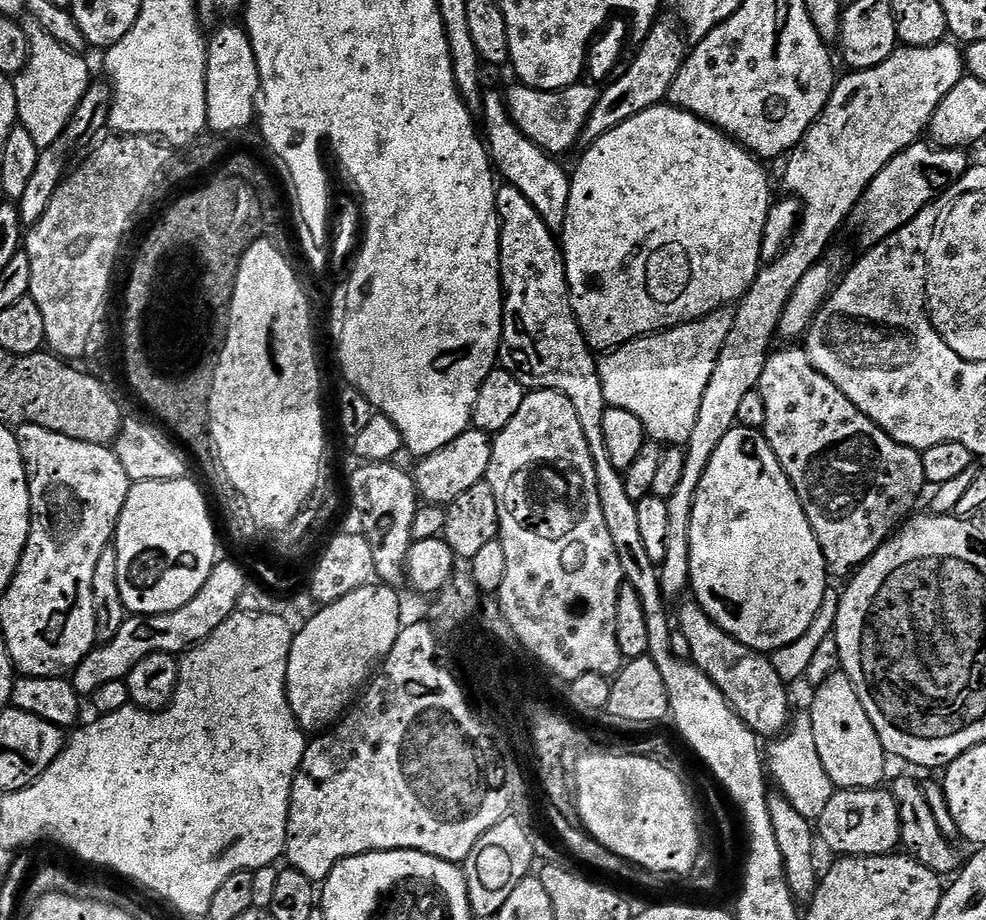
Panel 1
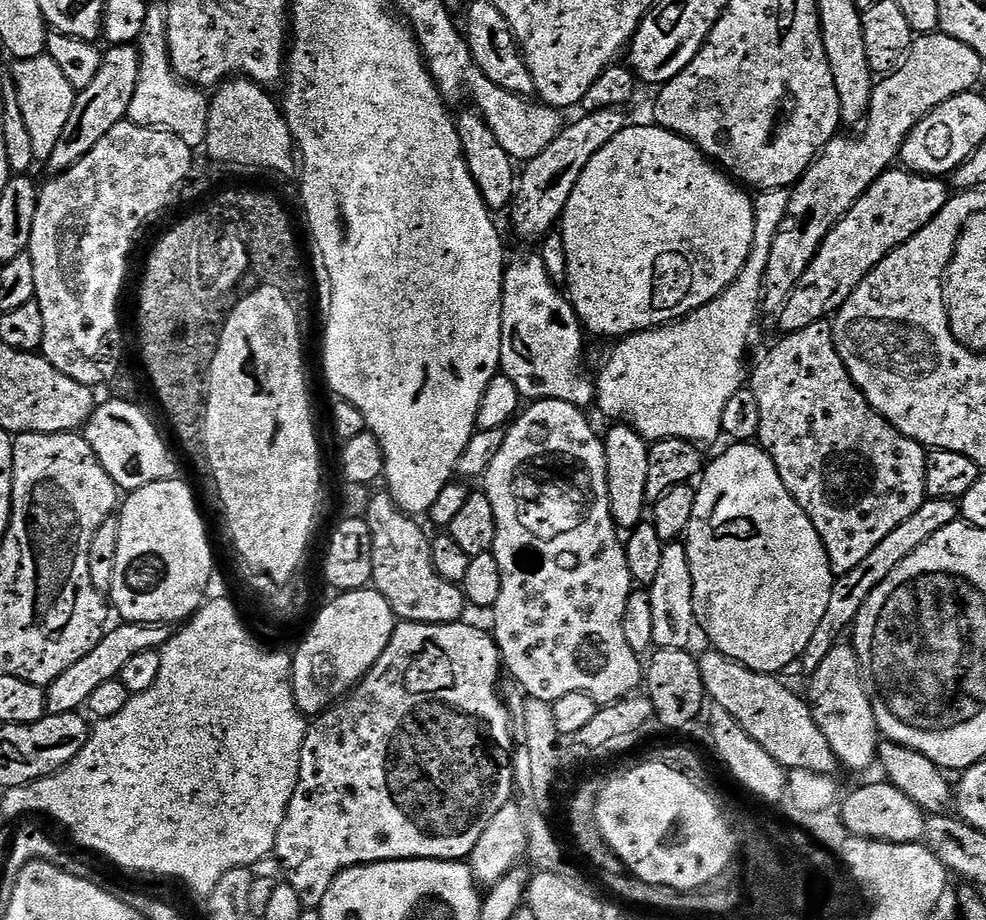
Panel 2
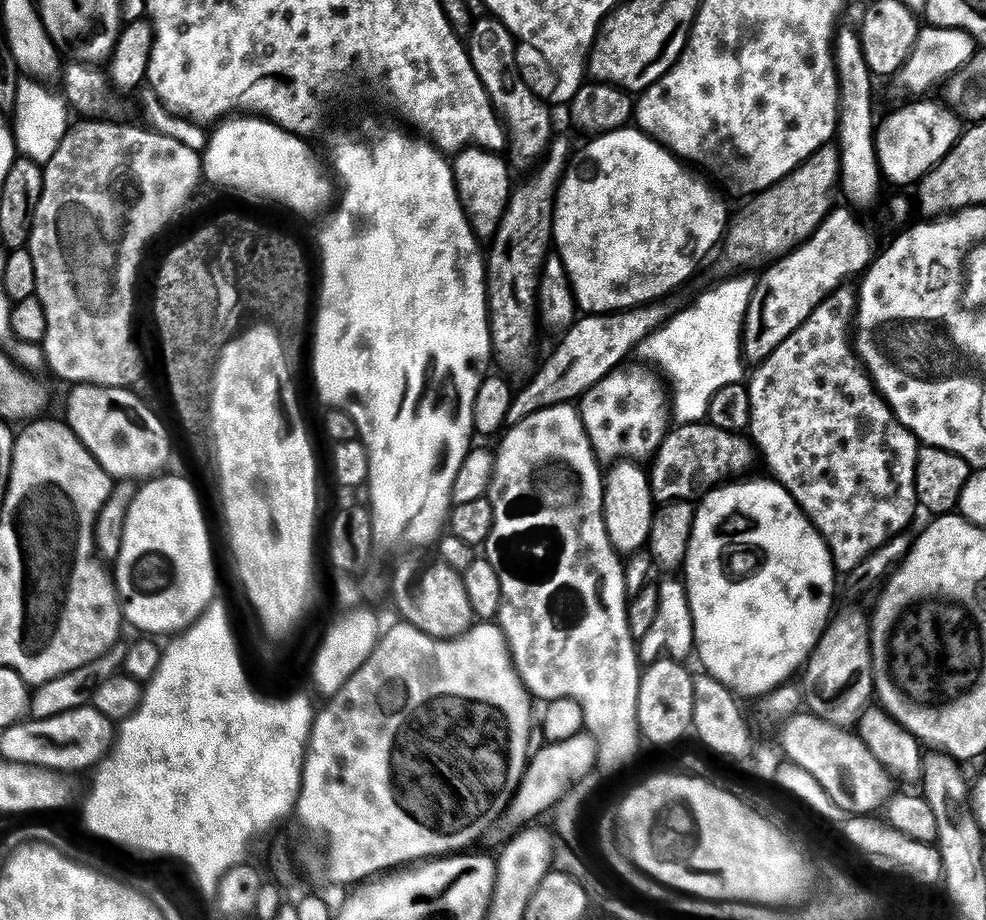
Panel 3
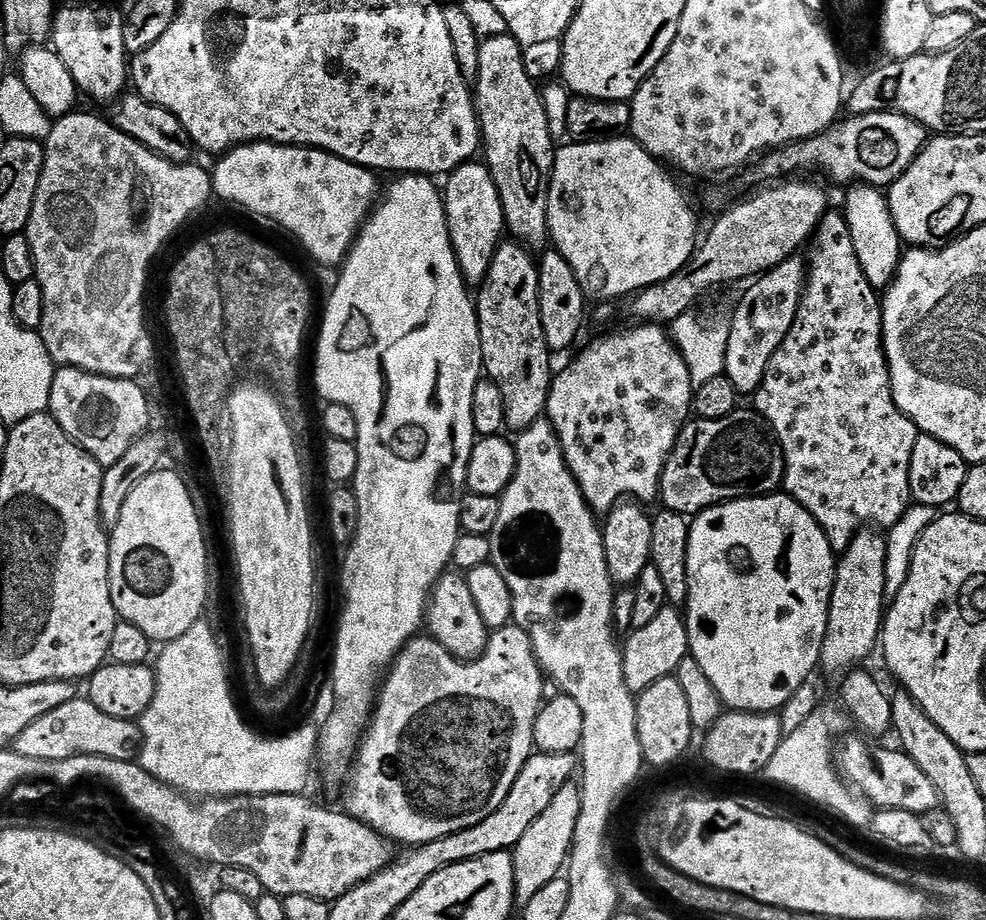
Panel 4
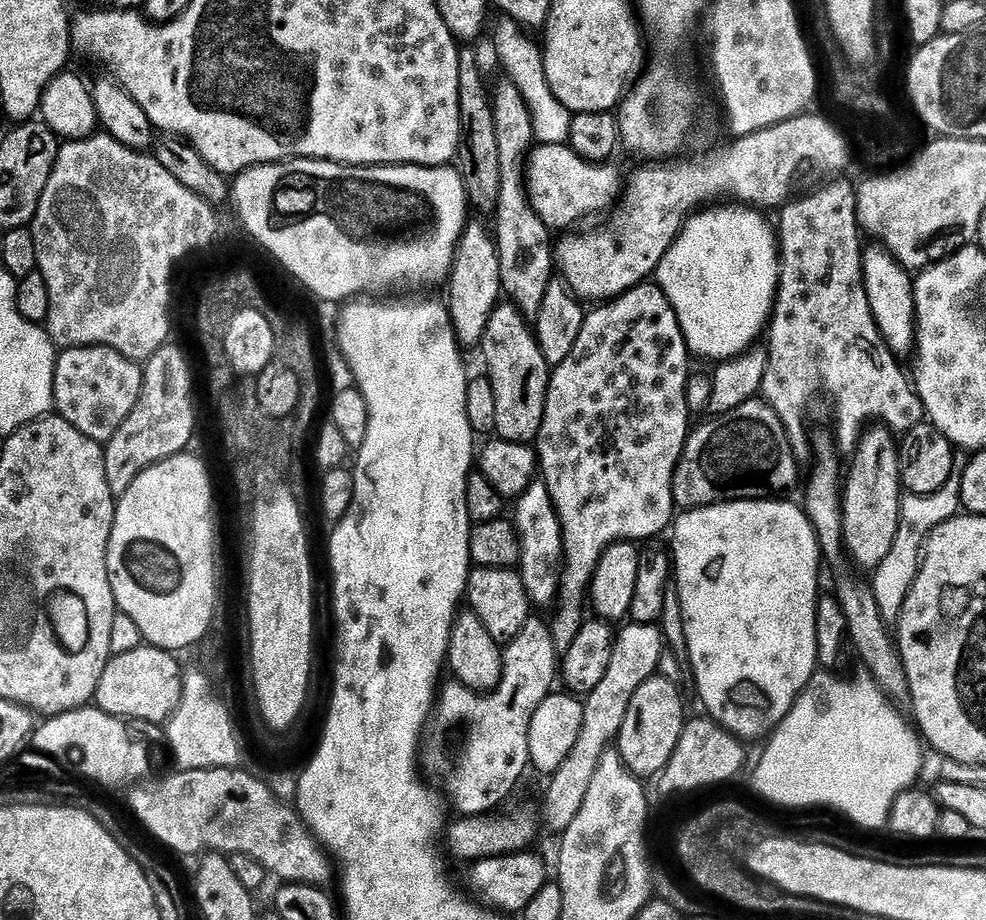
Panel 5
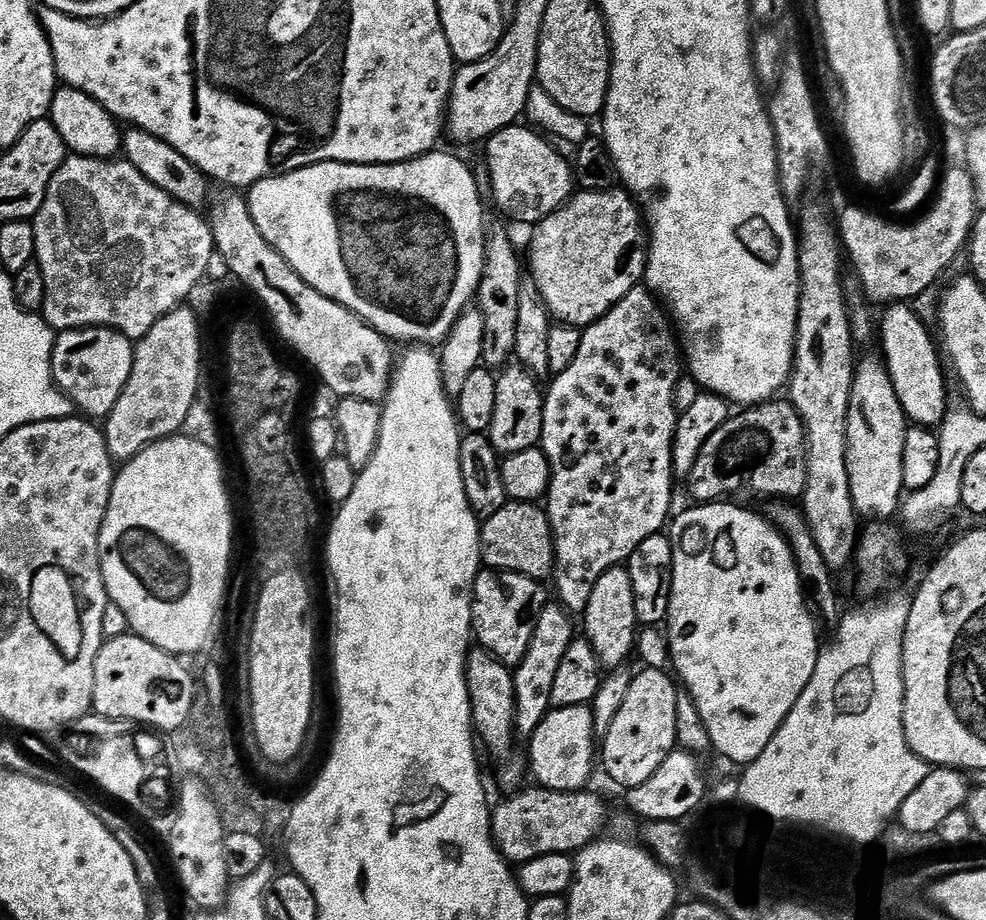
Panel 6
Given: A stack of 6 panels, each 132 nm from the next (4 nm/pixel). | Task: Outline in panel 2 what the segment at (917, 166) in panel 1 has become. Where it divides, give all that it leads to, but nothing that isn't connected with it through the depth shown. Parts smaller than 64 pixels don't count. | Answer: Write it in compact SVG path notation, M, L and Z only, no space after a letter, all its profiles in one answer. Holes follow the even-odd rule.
M900 166L881 172L878 179L856 199L852 209L845 213L826 234L824 241L820 243L820 249L809 261L808 268L792 287L791 292L787 293L783 301L785 302L784 309L780 312L781 333L787 334L802 330L806 326L823 321L833 309L842 307L855 288L863 282L868 272L874 266L878 266L878 262L882 262L882 258L886 258L893 248L906 243L918 229L926 227L940 213L950 195L949 185L947 183L944 185L944 183L943 179L909 172Z

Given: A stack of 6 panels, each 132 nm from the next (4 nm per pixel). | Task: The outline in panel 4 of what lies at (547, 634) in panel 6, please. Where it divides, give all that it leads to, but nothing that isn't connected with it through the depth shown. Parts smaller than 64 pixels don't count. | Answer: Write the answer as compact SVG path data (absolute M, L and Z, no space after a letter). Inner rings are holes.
M509 626L497 628L488 637L486 650L476 660L467 662L456 659L436 640L431 638L417 638L409 640L408 645L402 649L400 655L392 661L378 688L378 695L374 705L372 719L358 745L358 751L354 757L354 767L351 769L352 788L344 792L343 811L349 813L354 819L360 820L365 826L372 828L378 835L388 841L400 844L412 844L408 846L423 846L434 842L438 838L446 838L450 834L458 834L470 826L478 826L502 802L506 802L506 794L514 786L518 774L526 766L526 762L534 754L534 726L545 703L544 696L545 677L540 671L540 665L536 663L536 655L532 652L532 643L528 633L523 627Z

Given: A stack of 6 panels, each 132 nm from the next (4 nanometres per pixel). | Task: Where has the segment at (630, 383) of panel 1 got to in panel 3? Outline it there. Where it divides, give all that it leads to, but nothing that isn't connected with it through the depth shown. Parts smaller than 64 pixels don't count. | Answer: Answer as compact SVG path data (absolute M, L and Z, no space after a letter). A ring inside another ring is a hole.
M751 275L719 281L709 292L698 295L668 323L653 332L642 348L670 381L674 397L674 420L677 425L698 424L707 421L710 398L722 386L741 383L745 379L746 361L742 355L744 323L750 298L756 289ZM656 363L656 364L655 364ZM672 379L672 384L671 380Z

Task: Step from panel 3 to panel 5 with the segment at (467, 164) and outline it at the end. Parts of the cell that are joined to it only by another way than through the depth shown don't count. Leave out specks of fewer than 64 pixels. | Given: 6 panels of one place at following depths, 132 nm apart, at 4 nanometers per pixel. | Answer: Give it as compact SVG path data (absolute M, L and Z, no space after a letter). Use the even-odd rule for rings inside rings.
M469 223L456 247L452 272L446 281L448 300L446 307L452 318L452 329L461 345L479 345L490 314L502 300L500 287L500 256L496 252L496 241L493 235L480 224Z

